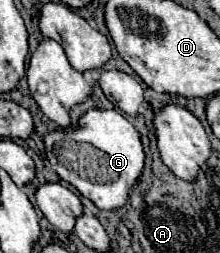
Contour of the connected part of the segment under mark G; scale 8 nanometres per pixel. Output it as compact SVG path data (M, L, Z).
M89 109L79 117L75 129L47 131L43 143L51 169L99 209L121 207L145 165L139 133L115 109Z

